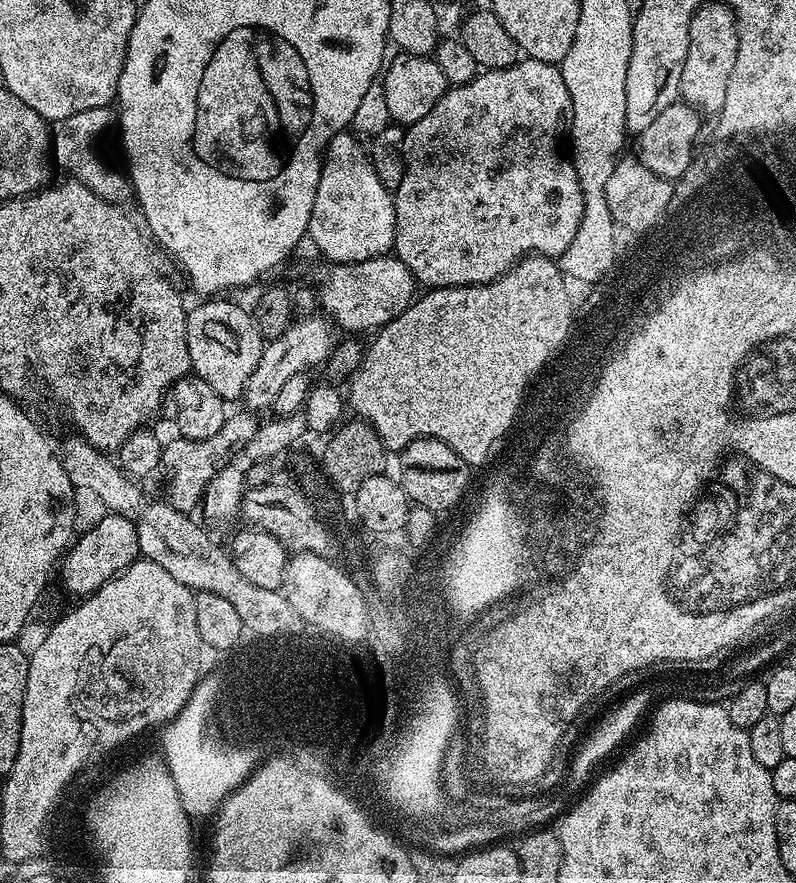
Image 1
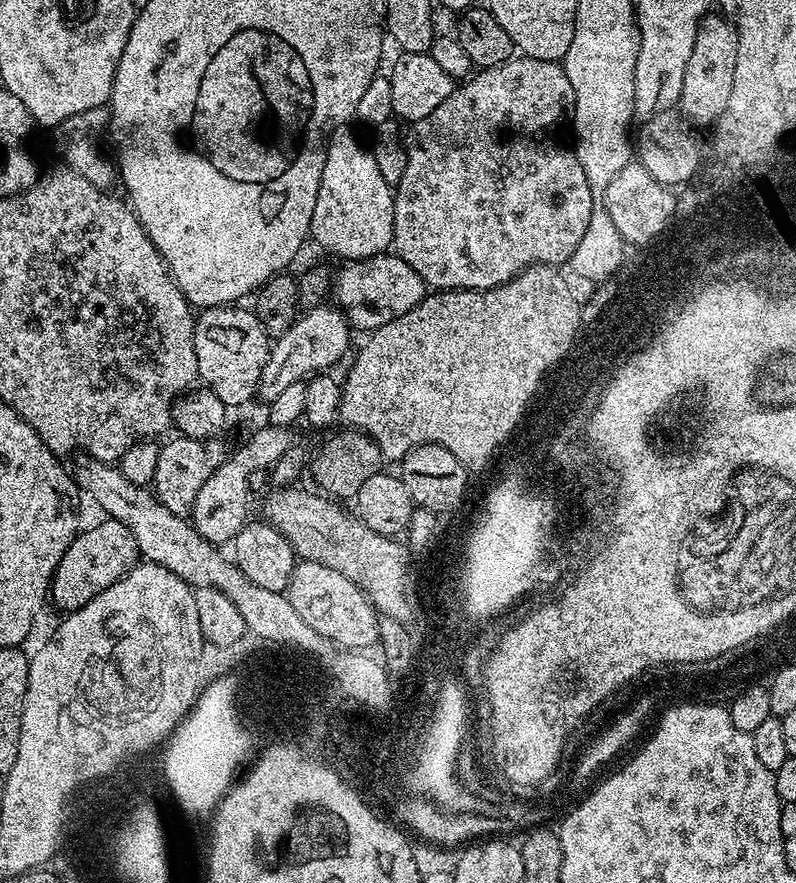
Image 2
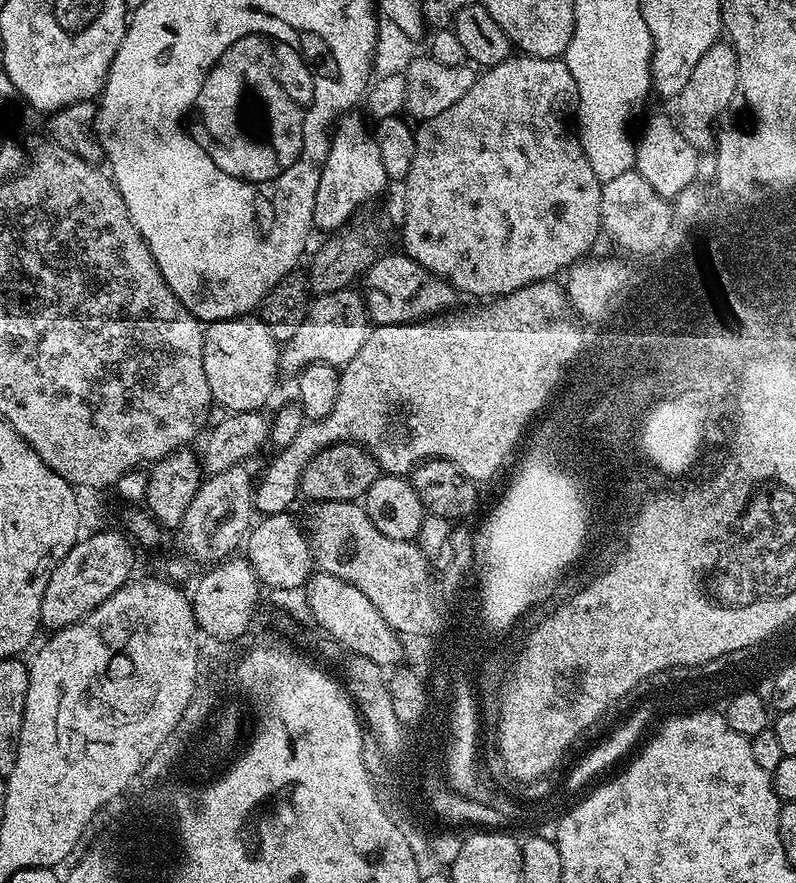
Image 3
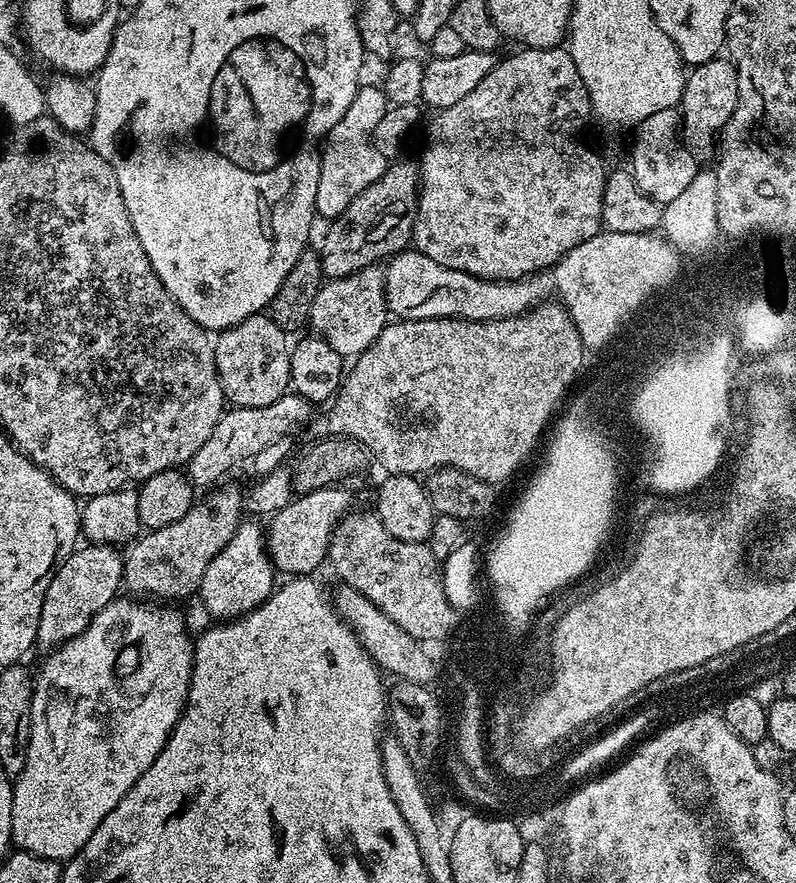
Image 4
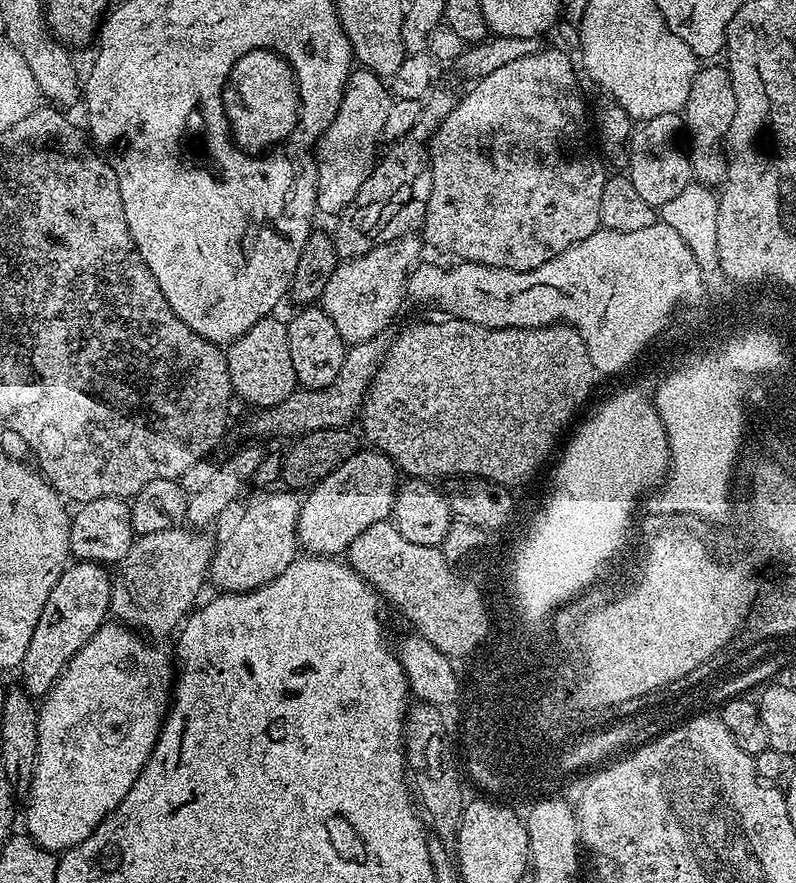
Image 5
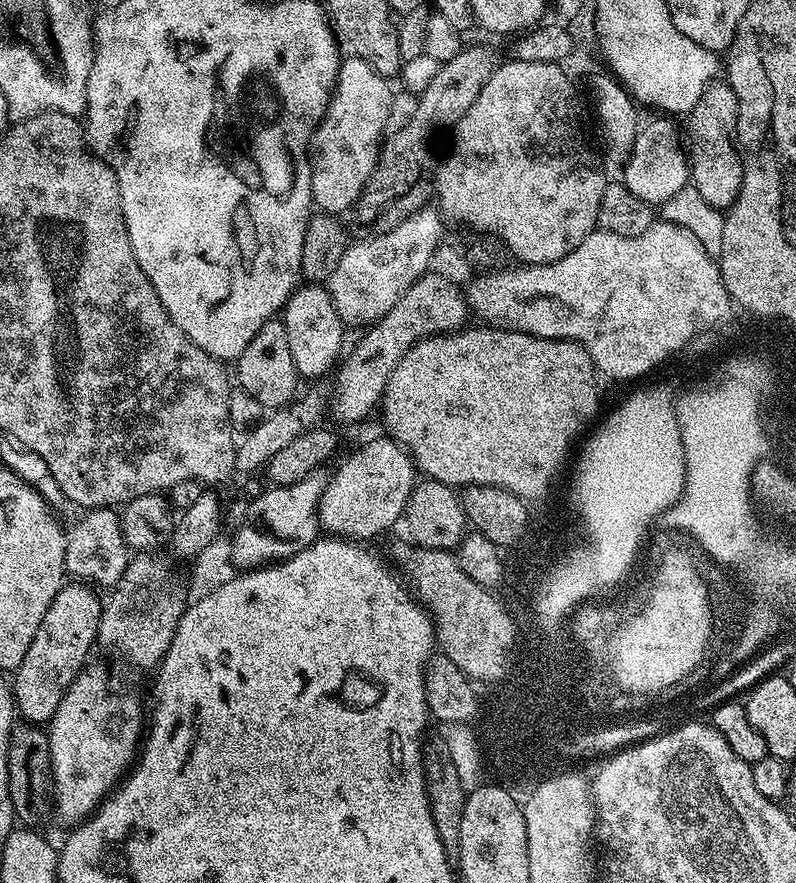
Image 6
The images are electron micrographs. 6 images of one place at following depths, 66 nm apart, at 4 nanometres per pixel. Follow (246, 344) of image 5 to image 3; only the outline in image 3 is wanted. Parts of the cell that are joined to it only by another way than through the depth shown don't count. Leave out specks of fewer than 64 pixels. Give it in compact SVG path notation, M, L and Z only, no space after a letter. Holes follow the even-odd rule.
M256 314L234 316L229 320L211 321L204 329L204 361L206 362L206 378L210 382L212 399L217 405L228 408L229 413L259 412L264 403L272 396L276 388L276 379L282 376L280 369L281 345L270 334L264 321Z

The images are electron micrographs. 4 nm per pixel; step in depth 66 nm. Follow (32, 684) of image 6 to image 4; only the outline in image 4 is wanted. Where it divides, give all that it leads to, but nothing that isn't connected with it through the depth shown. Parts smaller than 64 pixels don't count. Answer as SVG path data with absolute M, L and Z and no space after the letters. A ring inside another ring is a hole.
M88 542L83 546L77 547L61 562L54 578L50 578L46 598L42 598L36 644L44 650L55 650L70 638L82 634L82 630L90 626L94 614L117 599L119 592L116 591L124 584L125 557L113 545Z

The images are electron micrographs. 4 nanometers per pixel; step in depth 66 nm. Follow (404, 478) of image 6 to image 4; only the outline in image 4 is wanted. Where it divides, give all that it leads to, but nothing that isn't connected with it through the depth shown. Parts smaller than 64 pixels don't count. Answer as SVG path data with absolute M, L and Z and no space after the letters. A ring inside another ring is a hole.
M336 486L296 496L271 517L269 524L272 525L266 528L266 543L277 573L289 572L289 577L299 578L315 573L315 568L325 563L328 545L332 542L332 530L349 515L353 507L352 496L346 489L344 486Z

